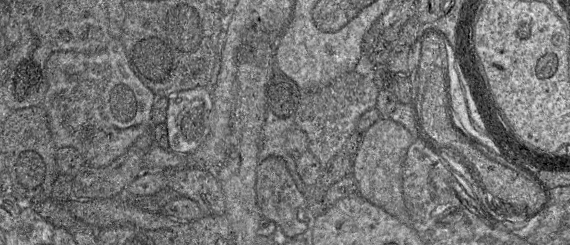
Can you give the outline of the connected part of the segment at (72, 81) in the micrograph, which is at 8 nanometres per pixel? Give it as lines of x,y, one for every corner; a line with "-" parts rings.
112,38
105,49
94,54
74,51
53,52
45,64
48,89
42,107
57,149
75,148
92,167
105,167
122,156
150,127
151,113
156,96
131,69
120,39

